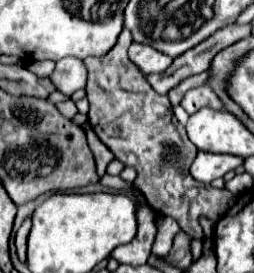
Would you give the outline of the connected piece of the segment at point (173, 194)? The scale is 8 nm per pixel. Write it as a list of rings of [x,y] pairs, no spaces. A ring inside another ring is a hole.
[[[128,28],[120,32],[116,46],[102,54],[102,58],[86,58],[88,84],[86,94],[90,102],[88,122],[98,134],[98,138],[114,152],[114,156],[124,164],[132,166],[138,172],[134,186],[146,198],[152,210],[158,210],[164,216],[172,216],[180,228],[196,240],[202,240],[200,216],[210,218],[212,222],[220,220],[236,202],[232,192],[204,186],[196,182],[188,168],[196,156],[196,146],[188,140],[184,126],[178,124],[172,112],[168,96],[160,96],[144,80],[144,74],[130,62],[128,46],[132,44],[132,34]],[[126,88],[142,88],[140,92],[126,92]]]

